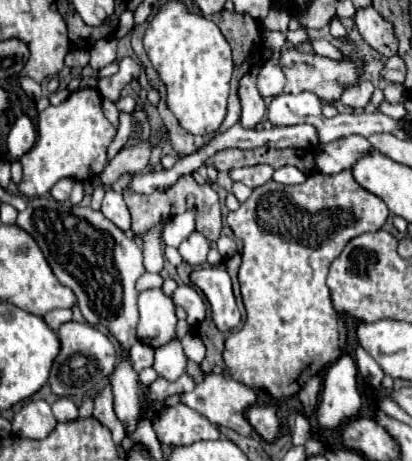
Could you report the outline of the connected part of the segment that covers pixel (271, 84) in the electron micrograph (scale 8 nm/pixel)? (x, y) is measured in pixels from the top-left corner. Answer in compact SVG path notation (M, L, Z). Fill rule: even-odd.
M275 46L273 58L267 60L267 64L261 68L259 78L257 78L257 88L263 98L275 98L275 96L283 94L285 76L277 64L277 54L279 54L279 46Z

